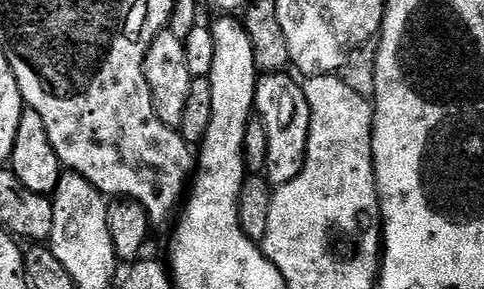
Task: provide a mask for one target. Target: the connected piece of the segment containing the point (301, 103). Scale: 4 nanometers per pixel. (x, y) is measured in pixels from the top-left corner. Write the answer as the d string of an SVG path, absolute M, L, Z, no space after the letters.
M272 72L257 77L255 86L254 109L257 119L262 119L262 128L266 131L266 180L270 186L287 184L300 174L300 170L306 161L306 143L310 133L310 111L306 101L306 90L301 83L290 77L286 72Z

